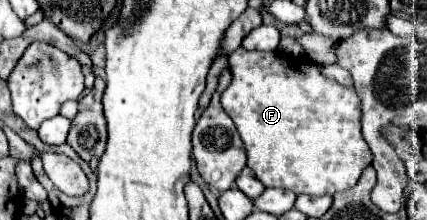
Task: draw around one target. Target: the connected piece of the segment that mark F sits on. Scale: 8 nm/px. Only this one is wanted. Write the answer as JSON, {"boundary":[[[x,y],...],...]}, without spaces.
{"boundary":[[[238,47],[232,55],[228,55],[232,83],[222,93],[220,103],[244,141],[248,167],[256,173],[264,187],[282,187],[294,191],[296,195],[334,195],[336,191],[350,189],[358,183],[362,171],[372,163],[370,147],[360,133],[360,97],[354,87],[344,87],[334,79],[324,77],[320,65],[292,59],[306,57],[292,57],[280,49],[264,53],[246,51],[244,47]]]}

